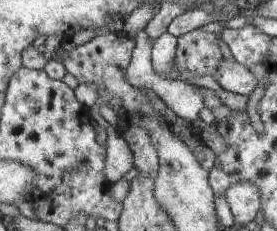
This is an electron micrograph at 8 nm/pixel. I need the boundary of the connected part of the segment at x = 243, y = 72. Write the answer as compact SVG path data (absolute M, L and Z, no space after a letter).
M227 59L220 62L215 80L222 89L240 95L250 95L260 84L260 80L252 75L246 66L239 64L236 60L231 62Z

